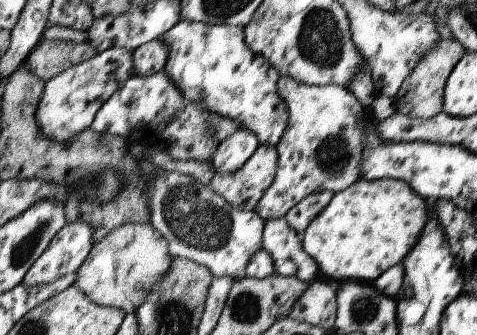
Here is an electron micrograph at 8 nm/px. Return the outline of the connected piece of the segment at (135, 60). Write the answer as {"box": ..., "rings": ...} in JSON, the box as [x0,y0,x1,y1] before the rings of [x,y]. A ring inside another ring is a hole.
{"box":[132,37,170,78],"rings":[[[162,37],[139,46],[132,51],[132,76],[146,78],[152,73],[162,71],[168,54],[170,50]]]}

